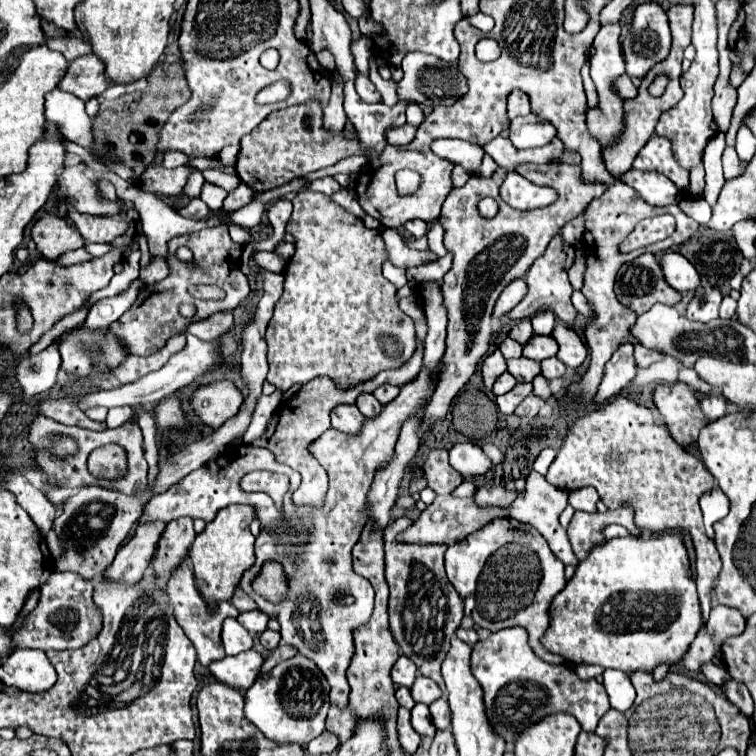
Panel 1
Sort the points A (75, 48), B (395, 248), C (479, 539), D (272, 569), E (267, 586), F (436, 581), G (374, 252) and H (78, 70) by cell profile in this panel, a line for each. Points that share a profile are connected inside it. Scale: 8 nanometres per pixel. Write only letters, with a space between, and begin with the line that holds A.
A
B
C
D E
F
G
H

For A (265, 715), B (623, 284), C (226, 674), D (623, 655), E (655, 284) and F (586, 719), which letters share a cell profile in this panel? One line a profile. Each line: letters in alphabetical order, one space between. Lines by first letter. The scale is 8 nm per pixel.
A
B E
C
D
F

